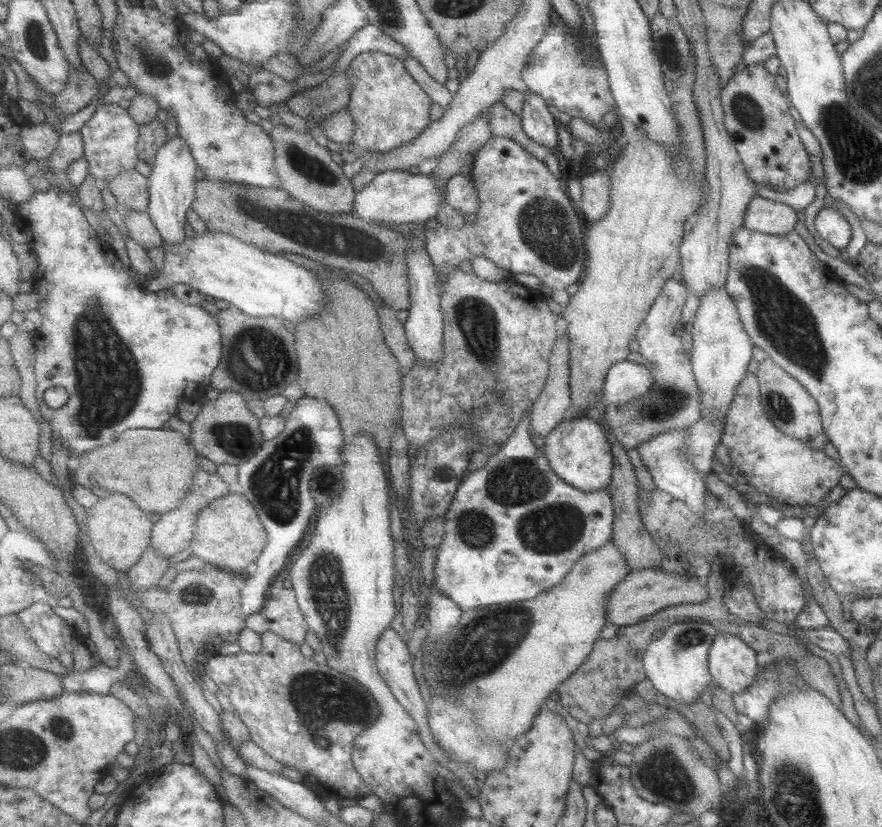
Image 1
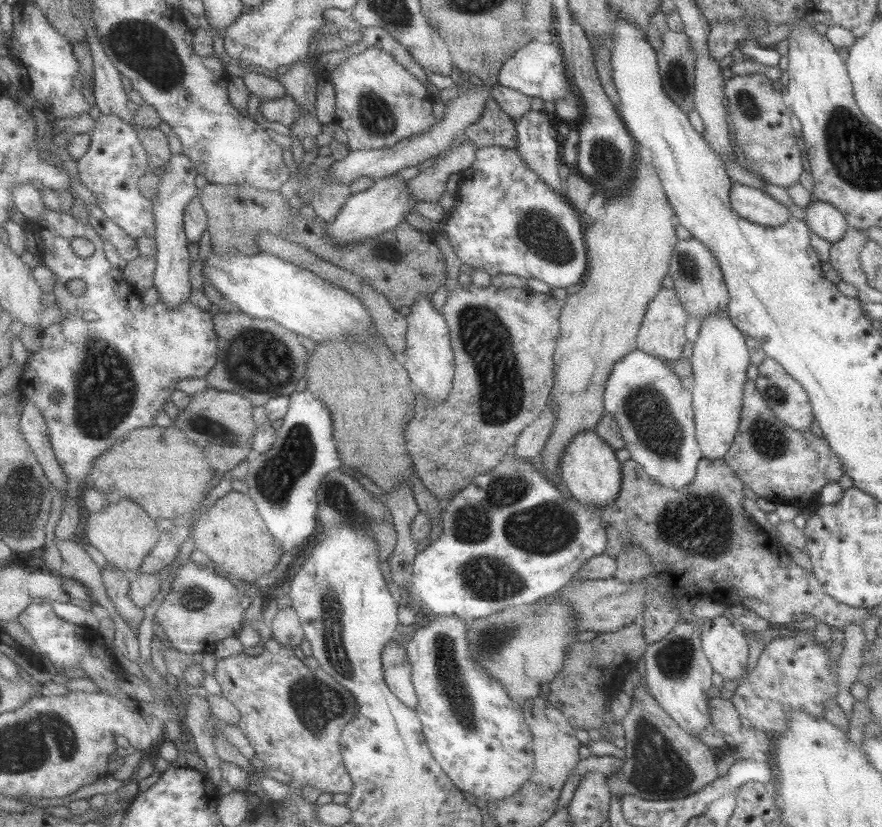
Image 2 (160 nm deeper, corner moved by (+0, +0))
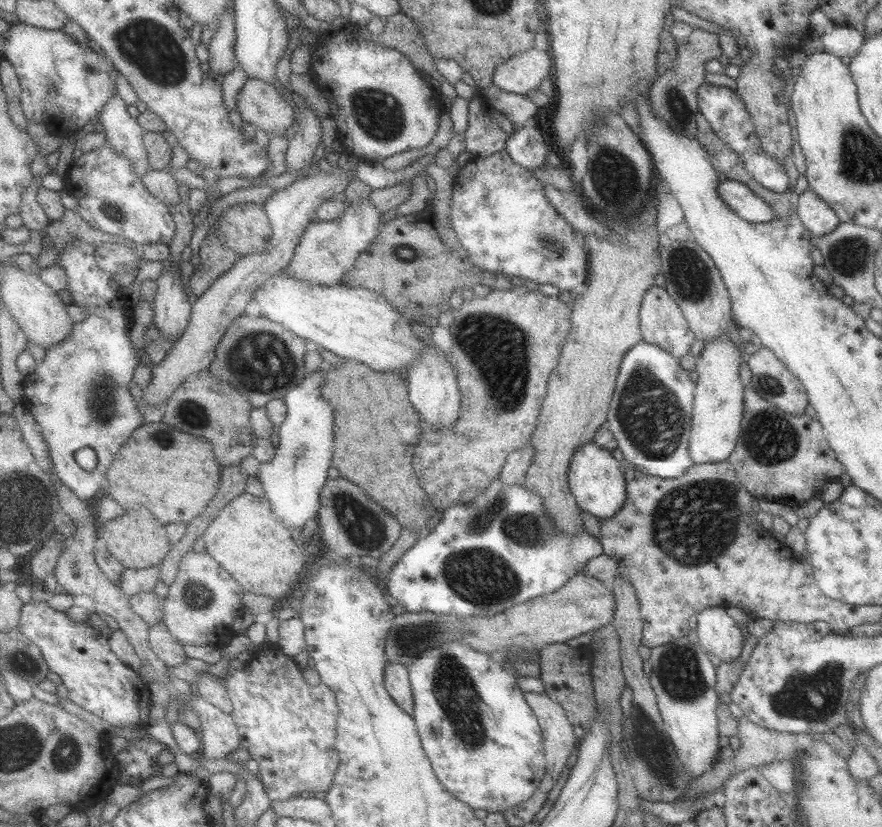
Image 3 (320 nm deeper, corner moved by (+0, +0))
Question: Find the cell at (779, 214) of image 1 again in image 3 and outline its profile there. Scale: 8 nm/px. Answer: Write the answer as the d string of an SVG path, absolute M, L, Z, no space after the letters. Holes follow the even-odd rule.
M721 179L717 184L717 195L737 217L746 222L757 224L775 219L769 205L761 197L755 197L741 182Z

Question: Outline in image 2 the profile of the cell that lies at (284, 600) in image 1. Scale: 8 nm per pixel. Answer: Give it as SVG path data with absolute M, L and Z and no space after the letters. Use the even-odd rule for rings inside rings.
M293 606L277 611L272 621L274 639L289 647L299 648L306 640L299 613Z

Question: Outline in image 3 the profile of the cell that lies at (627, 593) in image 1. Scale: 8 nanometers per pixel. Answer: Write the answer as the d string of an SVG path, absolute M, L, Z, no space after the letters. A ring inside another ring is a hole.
M577 572L556 591L514 604L493 616L448 615L433 611L398 614L387 640L386 654L389 662L403 664L410 669L423 652L451 641L459 641L495 657L499 657L505 649L511 649L511 646L539 652L544 646L564 643L612 623L613 614L614 596L611 589L595 577Z

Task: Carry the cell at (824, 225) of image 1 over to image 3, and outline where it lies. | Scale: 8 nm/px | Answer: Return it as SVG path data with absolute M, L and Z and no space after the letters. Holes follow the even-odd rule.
M809 189L795 197L794 206L797 217L811 235L824 235L840 224L833 210Z

